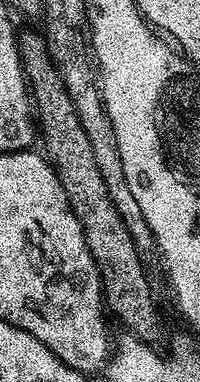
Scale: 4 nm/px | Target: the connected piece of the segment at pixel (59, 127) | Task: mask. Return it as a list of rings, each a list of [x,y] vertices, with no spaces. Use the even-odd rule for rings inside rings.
[[[41,31],[17,33],[18,57],[22,63],[22,74],[26,77],[28,95],[32,101],[33,111],[36,113],[37,123],[40,125],[40,144],[44,149],[44,155],[54,167],[54,172],[62,184],[64,194],[68,198],[70,208],[76,214],[76,218],[82,227],[82,233],[86,239],[88,250],[92,258],[98,264],[98,271],[102,274],[102,294],[107,309],[114,311],[114,316],[127,328],[135,339],[142,340],[145,344],[154,346],[162,336],[162,316],[158,313],[158,304],[150,293],[150,284],[146,281],[146,268],[138,257],[138,248],[110,197],[110,188],[106,185],[107,177],[97,165],[96,144],[90,141],[90,132],[84,126],[80,126],[80,118],[76,114],[76,106],[72,106],[72,98],[68,98],[68,90],[64,86],[64,80],[60,78],[56,66],[52,62],[50,52],[46,49],[46,38]]]

